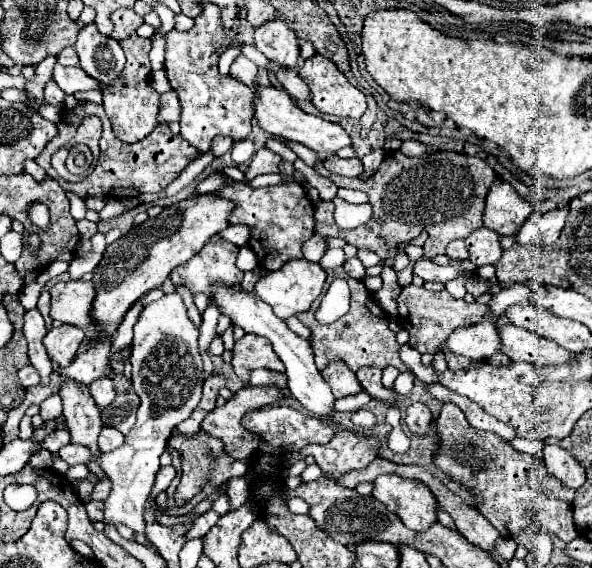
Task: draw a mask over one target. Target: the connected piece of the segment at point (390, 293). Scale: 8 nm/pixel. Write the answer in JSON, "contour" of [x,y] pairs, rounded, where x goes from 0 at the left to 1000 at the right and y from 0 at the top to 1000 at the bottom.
{"contour":[[[645,465],[645,482],[642,482],[642,489],[649,493],[649,504],[635,514],[635,521],[632,521],[632,528],[635,528],[635,535],[645,542],[645,546],[652,546],[659,556],[669,556],[672,549],[669,549],[669,525],[672,525],[672,518],[676,518],[676,504],[672,504],[672,496],[669,496],[669,479],[659,472],[659,468],[649,468]]]}

